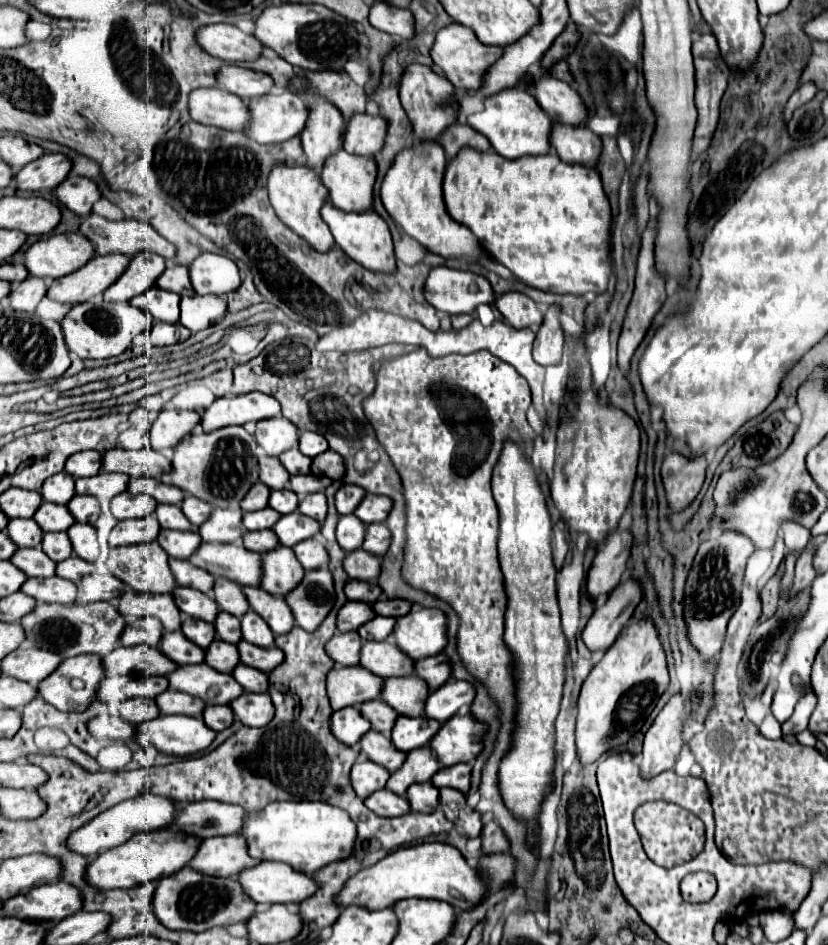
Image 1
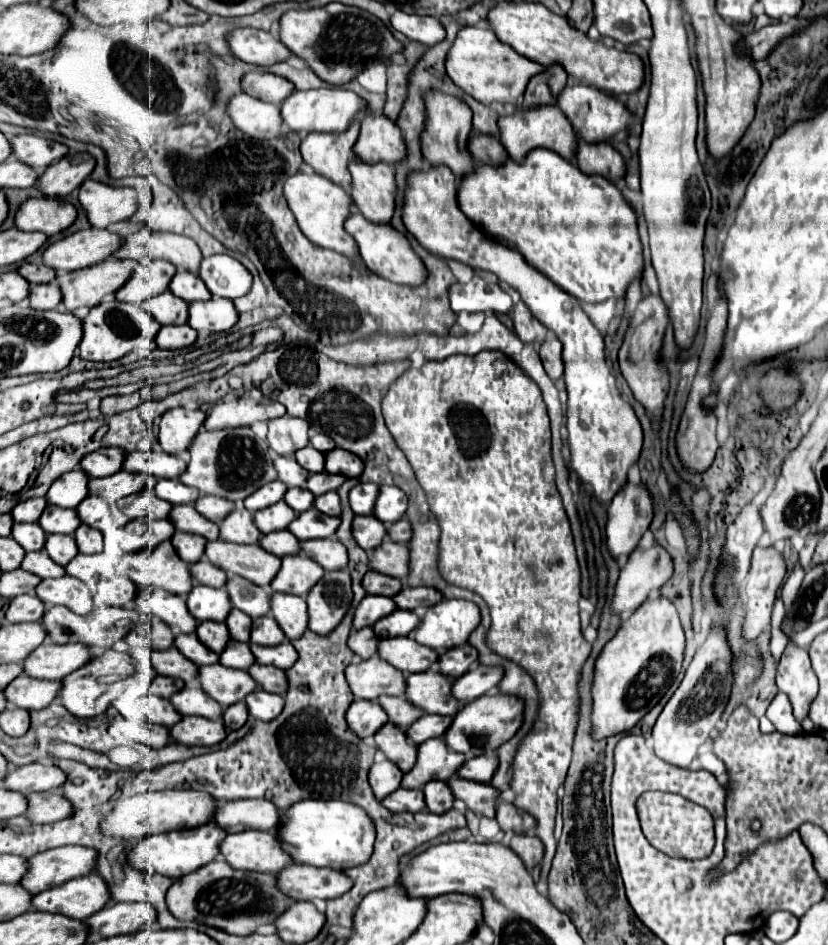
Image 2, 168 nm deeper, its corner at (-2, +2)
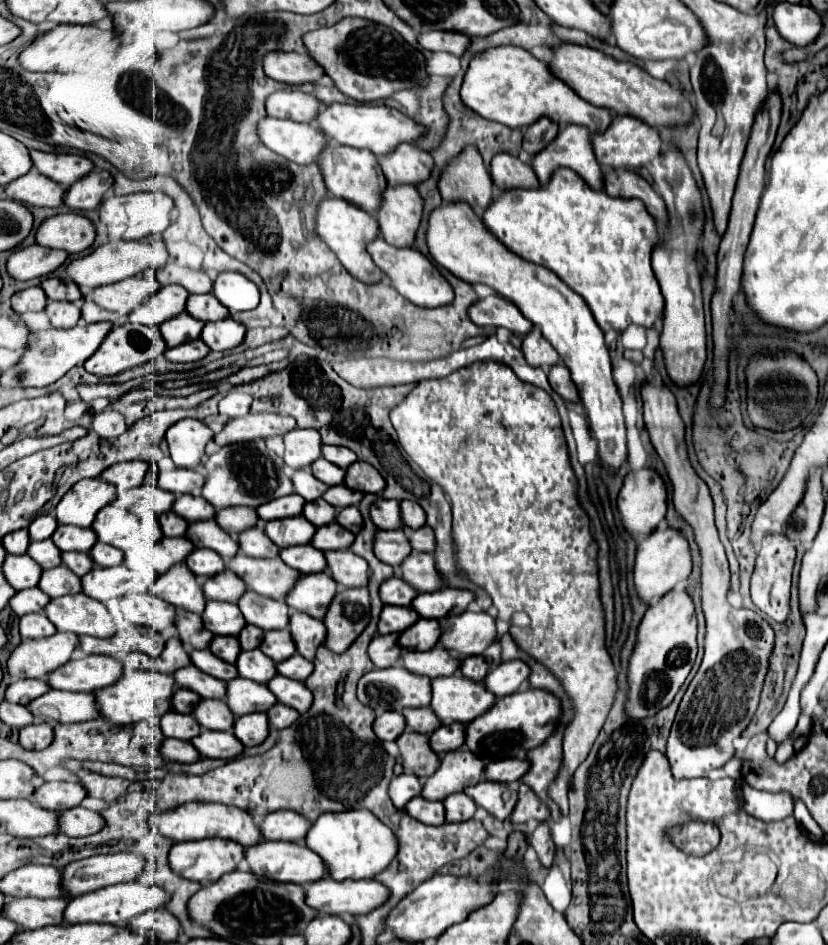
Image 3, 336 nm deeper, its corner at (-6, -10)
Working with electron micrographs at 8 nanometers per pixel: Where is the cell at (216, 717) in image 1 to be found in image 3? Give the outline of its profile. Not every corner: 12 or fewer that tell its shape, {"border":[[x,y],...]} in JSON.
{"border":[[266,714],[236,718],[234,736],[256,746],[268,736]]}

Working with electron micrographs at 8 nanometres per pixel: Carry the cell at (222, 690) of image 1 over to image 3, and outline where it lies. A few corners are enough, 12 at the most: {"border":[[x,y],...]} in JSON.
{"border":[[232,678],[226,704],[234,716],[266,712],[276,698],[266,684]]}

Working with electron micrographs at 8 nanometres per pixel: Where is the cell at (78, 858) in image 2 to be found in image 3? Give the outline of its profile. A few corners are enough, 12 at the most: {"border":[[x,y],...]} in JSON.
{"border":[[100,854],[62,868],[62,890],[80,896],[130,882],[136,854]]}

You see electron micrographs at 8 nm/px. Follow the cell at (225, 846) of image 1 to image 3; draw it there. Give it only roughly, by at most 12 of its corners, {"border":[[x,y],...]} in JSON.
{"border":[[260,840],[250,872],[304,886],[326,872],[300,842]]}

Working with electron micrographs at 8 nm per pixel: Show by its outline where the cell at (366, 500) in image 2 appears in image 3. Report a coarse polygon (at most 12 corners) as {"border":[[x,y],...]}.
{"border":[[376,500],[370,520],[380,530],[400,528],[396,500]]}

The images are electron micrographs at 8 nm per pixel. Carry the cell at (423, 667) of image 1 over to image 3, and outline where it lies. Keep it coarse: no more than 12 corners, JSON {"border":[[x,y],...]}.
{"border":[[484,656],[464,658],[462,676],[480,682],[490,664]]}

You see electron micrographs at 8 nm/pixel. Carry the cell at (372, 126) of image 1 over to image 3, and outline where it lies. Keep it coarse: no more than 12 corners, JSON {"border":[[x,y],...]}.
{"border":[[402,142],[378,160],[388,184],[418,184],[426,150]]}

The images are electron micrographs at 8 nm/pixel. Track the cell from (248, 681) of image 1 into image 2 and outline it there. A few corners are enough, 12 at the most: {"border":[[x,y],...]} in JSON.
{"border":[[262,664],[250,666],[250,676],[262,690],[286,694],[286,672]]}

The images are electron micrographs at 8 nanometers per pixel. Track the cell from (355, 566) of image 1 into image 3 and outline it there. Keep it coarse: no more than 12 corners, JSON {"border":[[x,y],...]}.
{"border":[[426,552],[410,554],[398,574],[418,592],[434,592],[438,570]]}

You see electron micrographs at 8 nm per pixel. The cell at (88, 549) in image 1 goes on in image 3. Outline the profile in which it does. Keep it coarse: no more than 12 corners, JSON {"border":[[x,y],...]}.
{"border":[[96,542],[88,556],[96,566],[118,566],[122,552]]}

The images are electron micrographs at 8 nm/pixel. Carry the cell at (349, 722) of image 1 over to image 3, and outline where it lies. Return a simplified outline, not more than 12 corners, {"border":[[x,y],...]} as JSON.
{"border":[[394,710],[376,716],[372,730],[380,740],[396,740],[406,722]]}

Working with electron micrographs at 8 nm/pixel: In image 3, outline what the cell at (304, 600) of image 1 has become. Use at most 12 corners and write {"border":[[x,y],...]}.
{"border":[[340,588],[324,646],[344,652],[370,620],[368,590]]}

